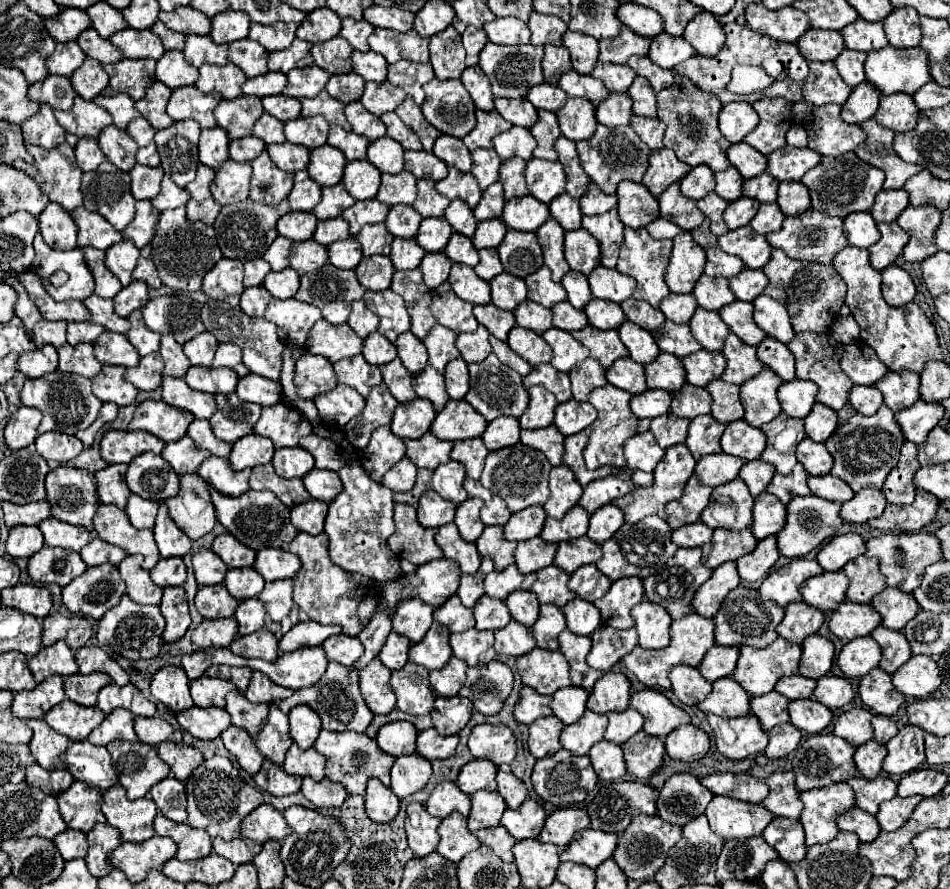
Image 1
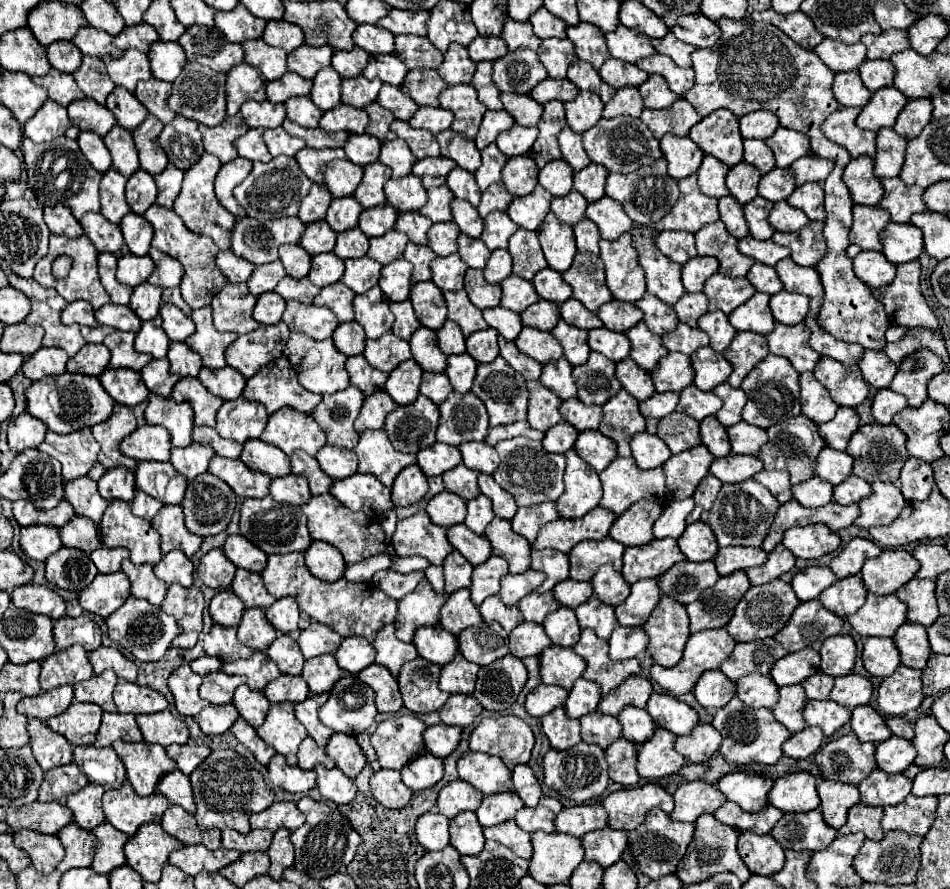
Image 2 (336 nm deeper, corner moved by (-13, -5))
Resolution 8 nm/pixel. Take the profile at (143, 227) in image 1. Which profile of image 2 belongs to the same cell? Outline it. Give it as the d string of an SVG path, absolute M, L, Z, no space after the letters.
M125 214L119 222L119 228L125 236L125 242L129 246L129 250L135 254L135 256L145 256L151 248L151 240L153 240L153 228L151 224L139 216L139 214Z

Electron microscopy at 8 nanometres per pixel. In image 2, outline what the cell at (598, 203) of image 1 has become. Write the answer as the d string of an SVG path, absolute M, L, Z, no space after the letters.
M591 162L583 170L575 172L573 188L579 190L589 202L595 202L605 196L605 178L607 178L607 168Z

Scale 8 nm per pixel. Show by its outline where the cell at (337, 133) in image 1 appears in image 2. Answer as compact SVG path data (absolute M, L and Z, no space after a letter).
M351 134L343 146L347 158L359 166L367 166L379 158L381 142L369 134Z

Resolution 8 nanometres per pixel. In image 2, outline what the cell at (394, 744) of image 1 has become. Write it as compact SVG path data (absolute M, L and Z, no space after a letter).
M389 716L379 722L377 730L371 734L371 746L377 752L381 768L401 770L409 760L423 754L425 724L413 716Z

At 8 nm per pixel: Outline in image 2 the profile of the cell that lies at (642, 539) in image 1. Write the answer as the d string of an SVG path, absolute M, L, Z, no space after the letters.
M675 538L653 540L647 546L625 548L621 574L629 584L635 584L643 578L661 576L665 570L669 570L673 564L681 560L685 560L685 556L679 550Z

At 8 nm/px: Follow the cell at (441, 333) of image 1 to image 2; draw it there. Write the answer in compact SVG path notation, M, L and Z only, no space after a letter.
M447 320L439 330L437 330L437 342L439 348L449 356L449 354L463 354L465 352L465 336L461 328Z

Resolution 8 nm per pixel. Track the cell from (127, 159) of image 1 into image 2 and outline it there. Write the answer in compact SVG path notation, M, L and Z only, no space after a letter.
M113 126L105 136L103 142L111 154L113 160L113 168L119 170L123 176L131 176L133 172L139 170L139 162L137 162L137 152L135 152L135 144L131 140L131 132L121 128L121 126Z

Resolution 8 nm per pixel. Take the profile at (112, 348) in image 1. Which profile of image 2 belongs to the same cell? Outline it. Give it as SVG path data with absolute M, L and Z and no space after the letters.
M115 330L107 336L103 344L111 350L109 368L131 368L139 372L149 360L153 360L153 356L135 352L133 338L135 338L133 332L121 332L121 330Z

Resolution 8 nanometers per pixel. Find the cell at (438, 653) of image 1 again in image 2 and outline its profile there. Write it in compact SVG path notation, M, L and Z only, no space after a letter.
M421 626L415 630L413 644L421 658L439 666L451 662L457 654L457 636L441 626Z

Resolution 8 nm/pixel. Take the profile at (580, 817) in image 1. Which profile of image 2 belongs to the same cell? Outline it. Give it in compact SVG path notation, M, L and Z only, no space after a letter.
M579 804L563 808L555 820L557 832L565 832L577 838L603 826L607 826L607 812L601 804Z

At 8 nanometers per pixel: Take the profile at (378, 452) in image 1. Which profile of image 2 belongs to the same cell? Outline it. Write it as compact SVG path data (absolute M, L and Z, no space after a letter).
M383 430L361 432L359 444L353 448L359 458L359 472L373 474L387 488L393 486L395 476L409 464L417 464L415 454L397 452Z

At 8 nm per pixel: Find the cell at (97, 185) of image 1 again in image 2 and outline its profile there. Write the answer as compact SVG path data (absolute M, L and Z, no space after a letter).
M109 168L101 178L101 214L113 224L119 224L119 220L129 212L125 202L125 182L127 178L115 168Z

